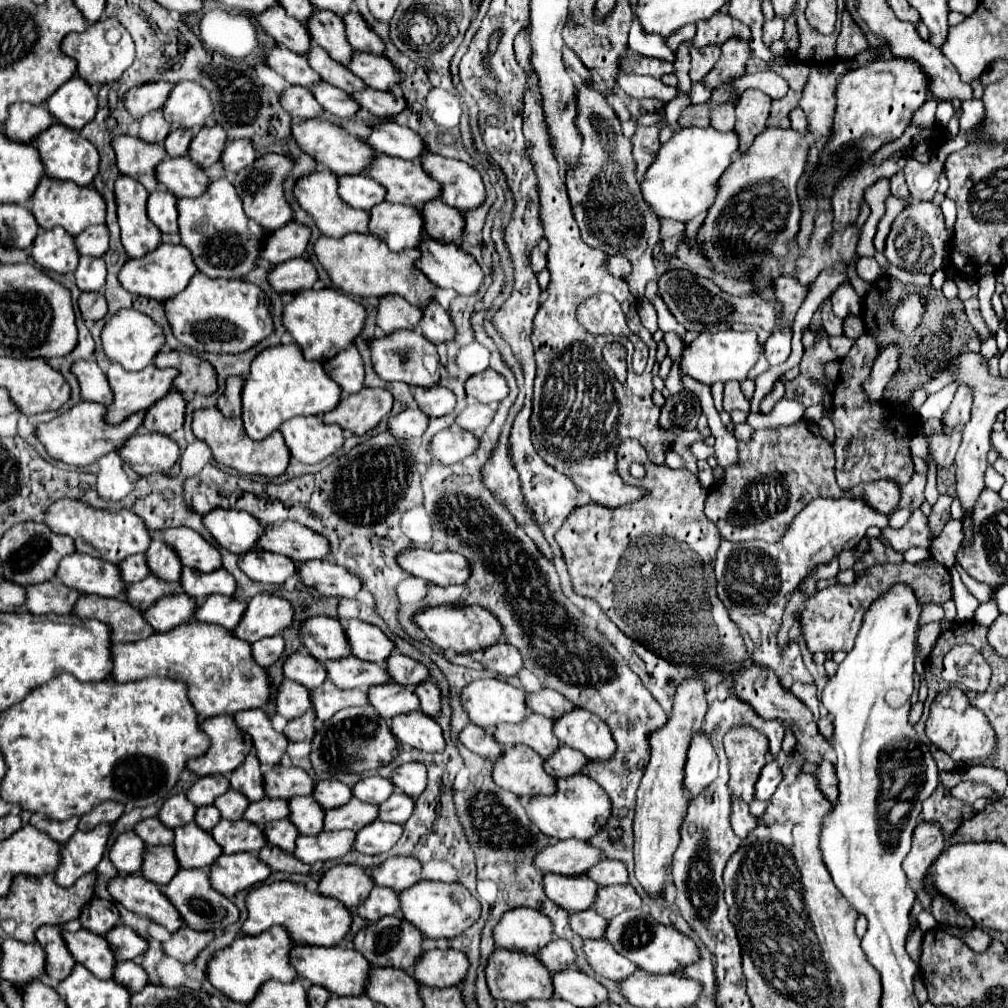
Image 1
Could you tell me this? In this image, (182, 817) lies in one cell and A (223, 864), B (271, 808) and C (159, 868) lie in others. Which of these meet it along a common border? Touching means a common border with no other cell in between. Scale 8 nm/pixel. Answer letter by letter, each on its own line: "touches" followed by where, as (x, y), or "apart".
A: apart
B: apart
C: apart

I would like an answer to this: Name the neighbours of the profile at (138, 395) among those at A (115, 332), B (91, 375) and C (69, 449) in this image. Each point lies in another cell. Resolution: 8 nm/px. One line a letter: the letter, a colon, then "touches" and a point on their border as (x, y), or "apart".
A: touches (130, 370)
B: touches (111, 389)
C: touches (121, 421)

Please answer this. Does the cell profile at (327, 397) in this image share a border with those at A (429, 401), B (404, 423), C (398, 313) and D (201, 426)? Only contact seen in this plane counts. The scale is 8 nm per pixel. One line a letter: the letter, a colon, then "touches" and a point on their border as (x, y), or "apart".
A: apart
B: apart
C: apart
D: touches (250, 436)

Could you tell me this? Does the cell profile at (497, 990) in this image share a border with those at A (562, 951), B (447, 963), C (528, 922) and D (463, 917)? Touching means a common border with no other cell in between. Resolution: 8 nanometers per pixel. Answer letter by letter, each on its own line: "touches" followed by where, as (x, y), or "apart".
A: touches (544, 966)
B: apart
C: touches (518, 950)
D: apart

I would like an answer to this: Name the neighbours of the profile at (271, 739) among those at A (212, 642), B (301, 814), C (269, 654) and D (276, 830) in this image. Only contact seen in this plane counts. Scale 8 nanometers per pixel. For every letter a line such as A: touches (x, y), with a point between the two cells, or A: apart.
A: touches (246, 710)
B: apart
C: apart
D: apart

